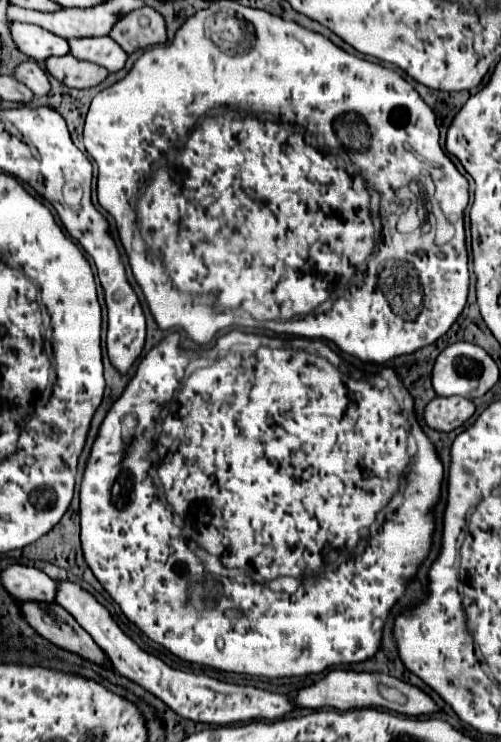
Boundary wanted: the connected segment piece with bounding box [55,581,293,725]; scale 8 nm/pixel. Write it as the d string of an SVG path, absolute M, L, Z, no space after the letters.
M57 581L55 591L55 603L67 609L75 621L91 635L91 639L103 649L103 653L109 657L111 665L125 677L137 681L147 691L151 691L155 697L165 701L177 715L201 721L201 723L215 723L215 725L229 725L239 721L251 721L251 719L279 719L285 713L293 709L293 705L287 701L285 695L263 691L249 685L235 685L225 683L219 679L213 679L205 673L187 673L171 669L167 663L163 663L159 657L143 651L131 637L127 637L119 625L113 621L111 613L81 585L71 581Z

